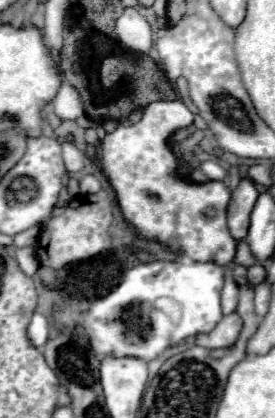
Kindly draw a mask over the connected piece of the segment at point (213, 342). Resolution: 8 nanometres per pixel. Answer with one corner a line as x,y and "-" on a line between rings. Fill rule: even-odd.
232,312
232,314
224,316
212,332
196,334
194,342
198,346
204,346
204,348
226,348
226,346
236,342
240,328
242,328
242,320
236,312

